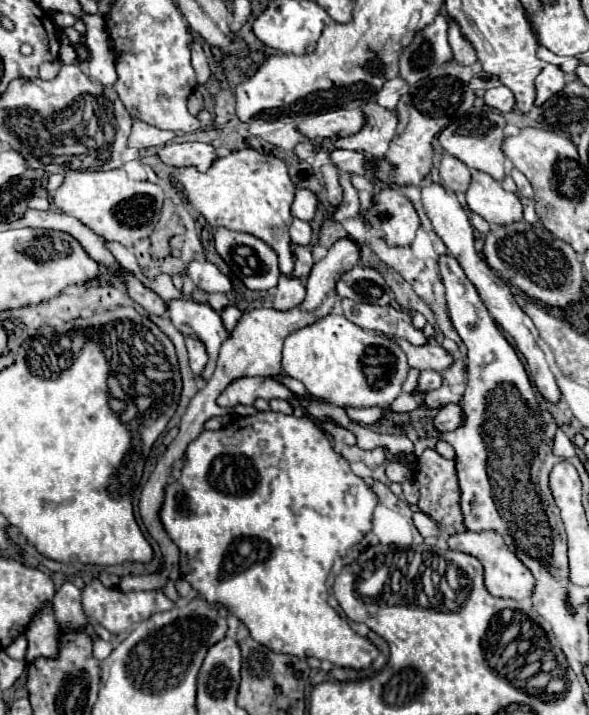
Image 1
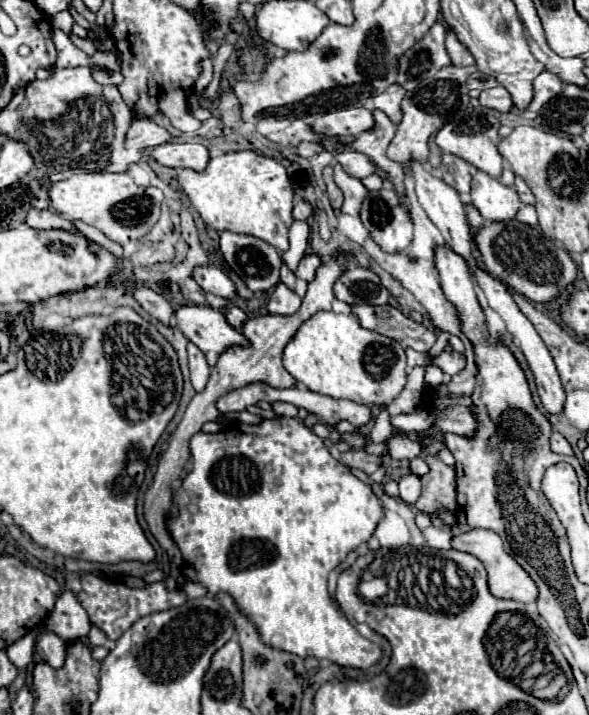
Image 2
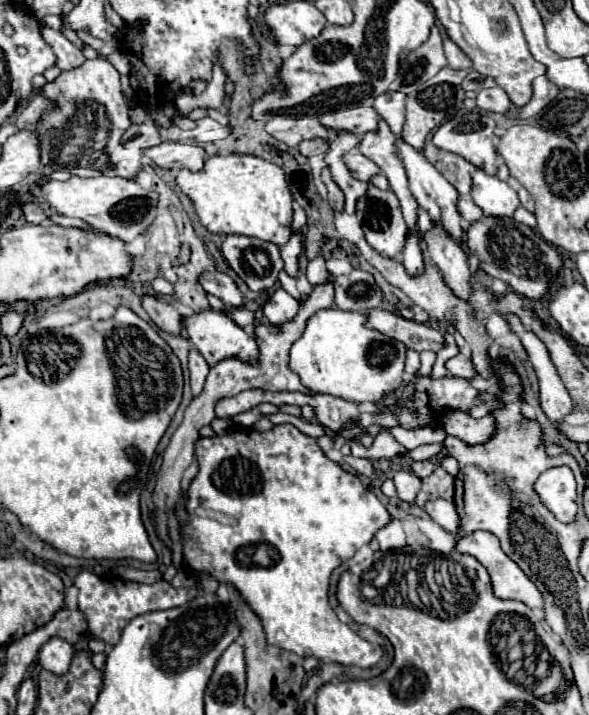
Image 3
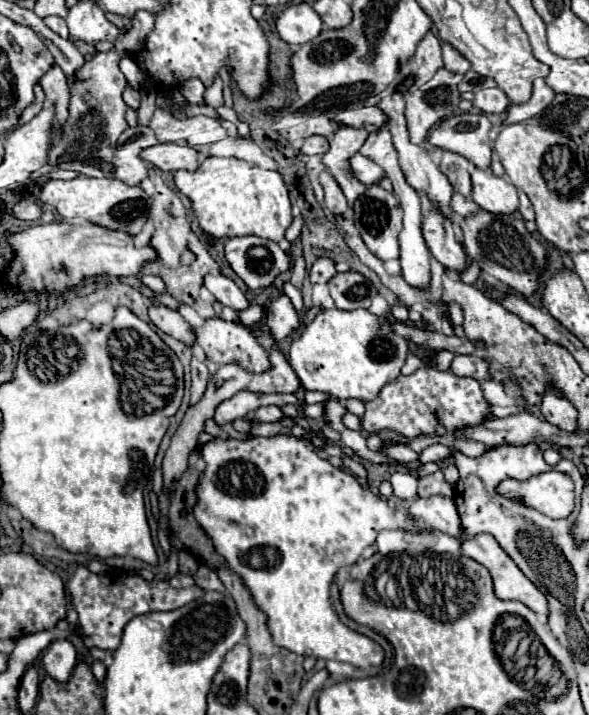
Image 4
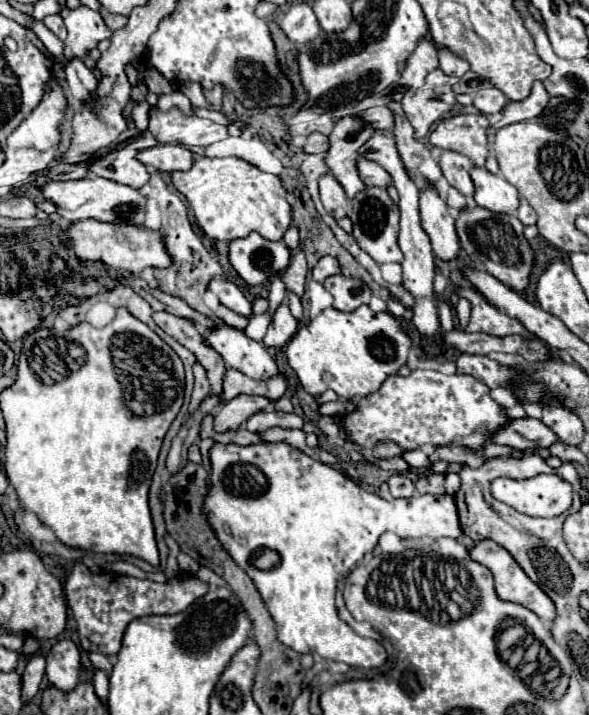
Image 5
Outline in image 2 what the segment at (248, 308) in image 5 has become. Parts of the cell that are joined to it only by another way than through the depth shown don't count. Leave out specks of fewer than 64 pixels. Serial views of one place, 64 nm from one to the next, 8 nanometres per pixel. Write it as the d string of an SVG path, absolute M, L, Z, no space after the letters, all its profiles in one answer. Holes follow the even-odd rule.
M200 266L200 268L196 268L194 280L200 284L200 288L204 292L212 292L212 294L222 296L226 300L236 298L234 282L216 266Z

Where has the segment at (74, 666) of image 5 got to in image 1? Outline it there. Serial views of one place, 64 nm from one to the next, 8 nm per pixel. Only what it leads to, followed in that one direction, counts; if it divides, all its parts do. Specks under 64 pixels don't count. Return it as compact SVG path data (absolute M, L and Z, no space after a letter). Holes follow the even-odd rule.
M44 606L38 616L32 618L26 630L28 636L28 654L26 660L32 662L36 658L58 658L58 628L52 616L52 608Z

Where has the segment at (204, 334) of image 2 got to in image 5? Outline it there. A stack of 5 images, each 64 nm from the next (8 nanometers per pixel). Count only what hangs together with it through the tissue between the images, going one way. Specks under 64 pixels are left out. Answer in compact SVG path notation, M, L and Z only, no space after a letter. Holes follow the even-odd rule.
M220 324L210 330L206 342L220 352L230 368L236 368L254 380L268 380L278 374L278 366L268 350L262 348L260 342L250 340L242 330Z

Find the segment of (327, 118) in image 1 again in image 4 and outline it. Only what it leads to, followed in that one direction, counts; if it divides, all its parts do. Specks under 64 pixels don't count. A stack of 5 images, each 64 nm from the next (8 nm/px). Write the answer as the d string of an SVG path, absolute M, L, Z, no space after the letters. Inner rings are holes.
M377 106L345 108L338 111L332 120L340 124L352 124L352 128L368 128L368 132L376 132L388 122L386 114Z

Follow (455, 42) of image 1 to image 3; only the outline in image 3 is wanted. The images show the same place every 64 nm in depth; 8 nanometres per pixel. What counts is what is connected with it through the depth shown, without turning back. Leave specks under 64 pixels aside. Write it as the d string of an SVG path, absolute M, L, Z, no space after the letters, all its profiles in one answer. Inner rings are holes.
M444 36L444 56L448 60L448 66L454 70L466 70L472 66L472 60L468 60L468 56L464 56L464 52L460 52L460 48L456 48L456 44L452 44L452 40L448 40Z

